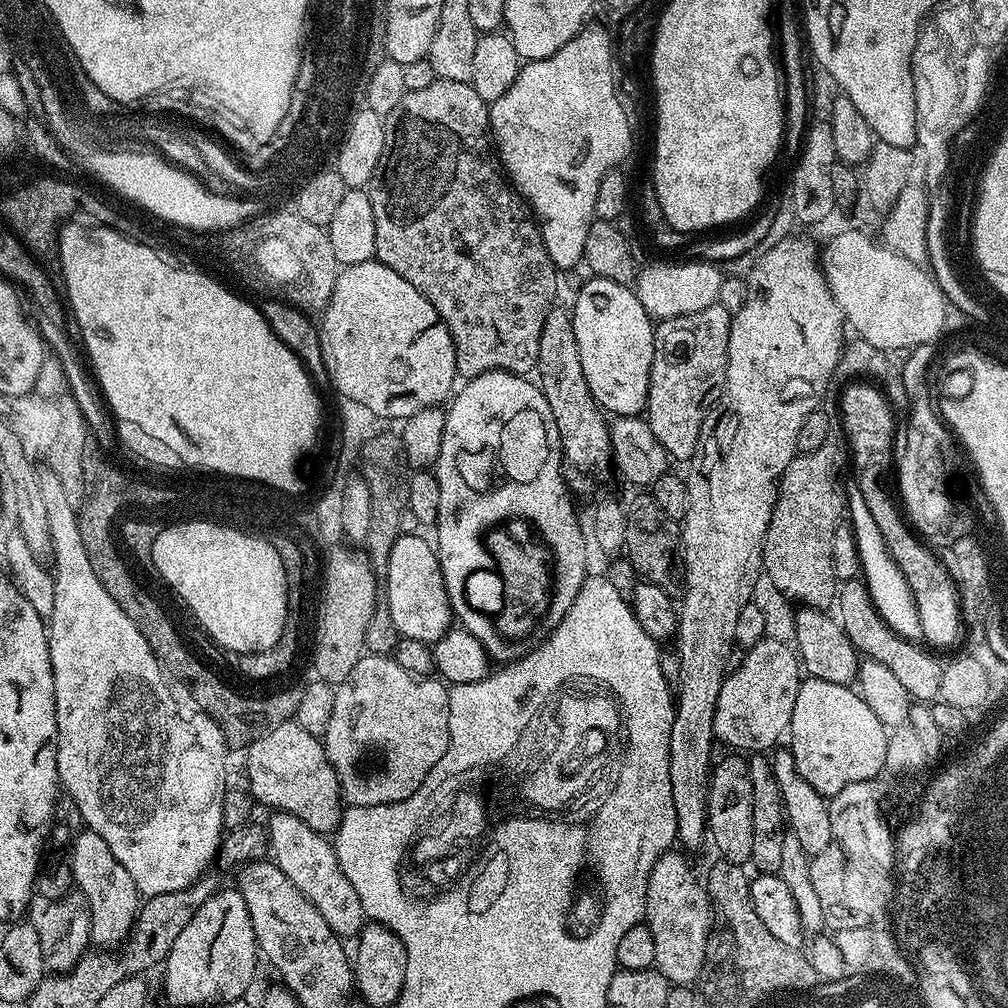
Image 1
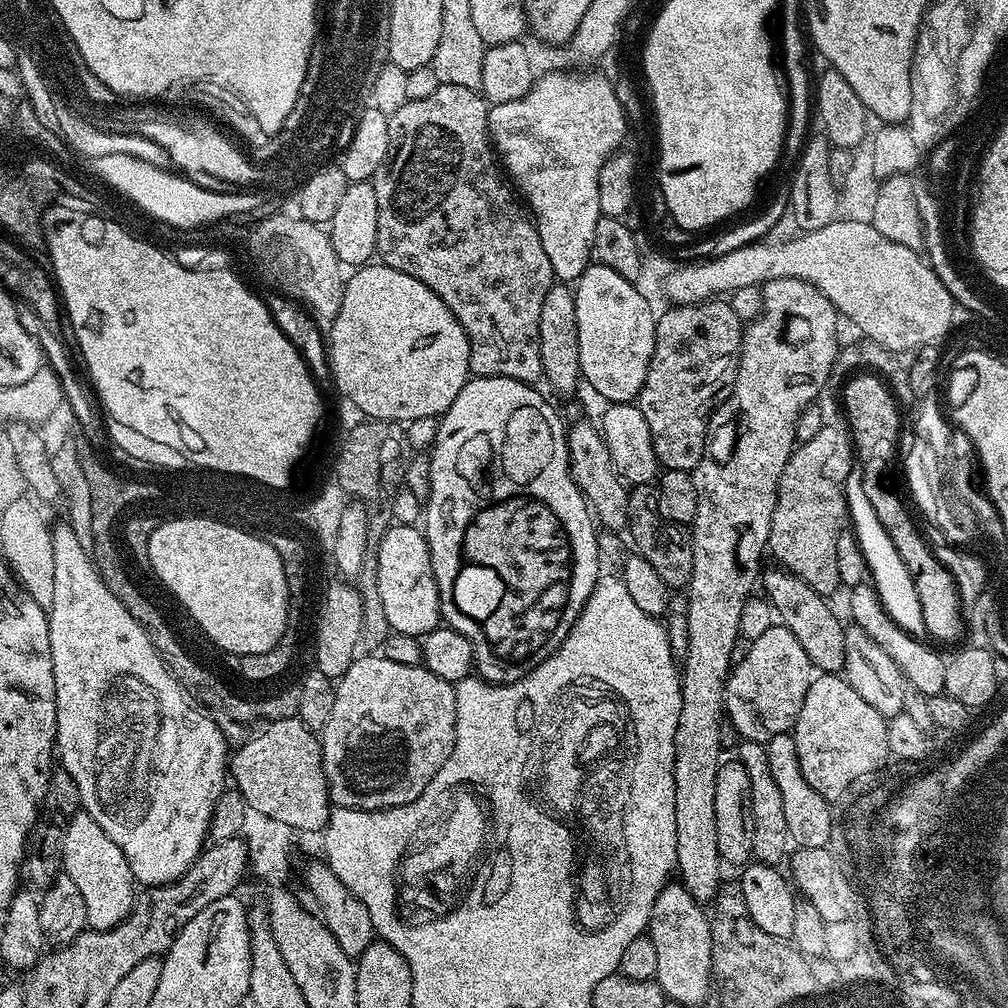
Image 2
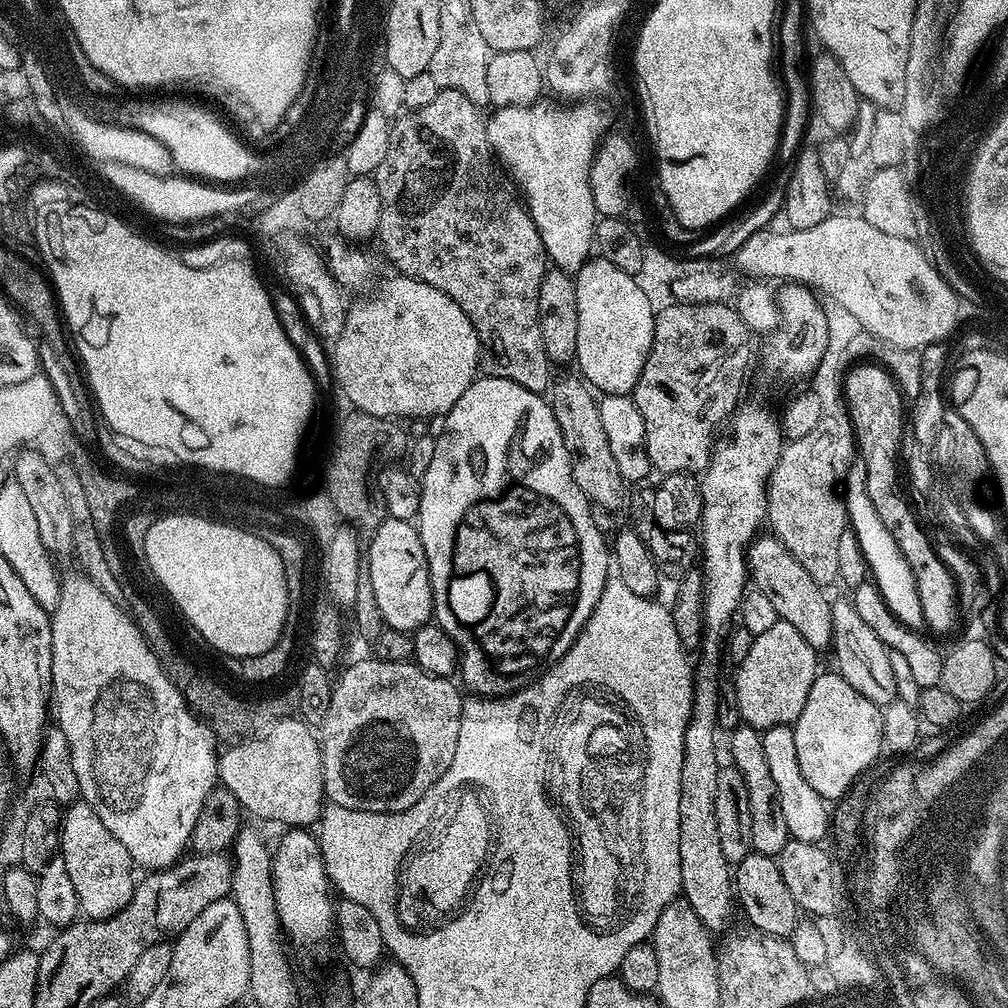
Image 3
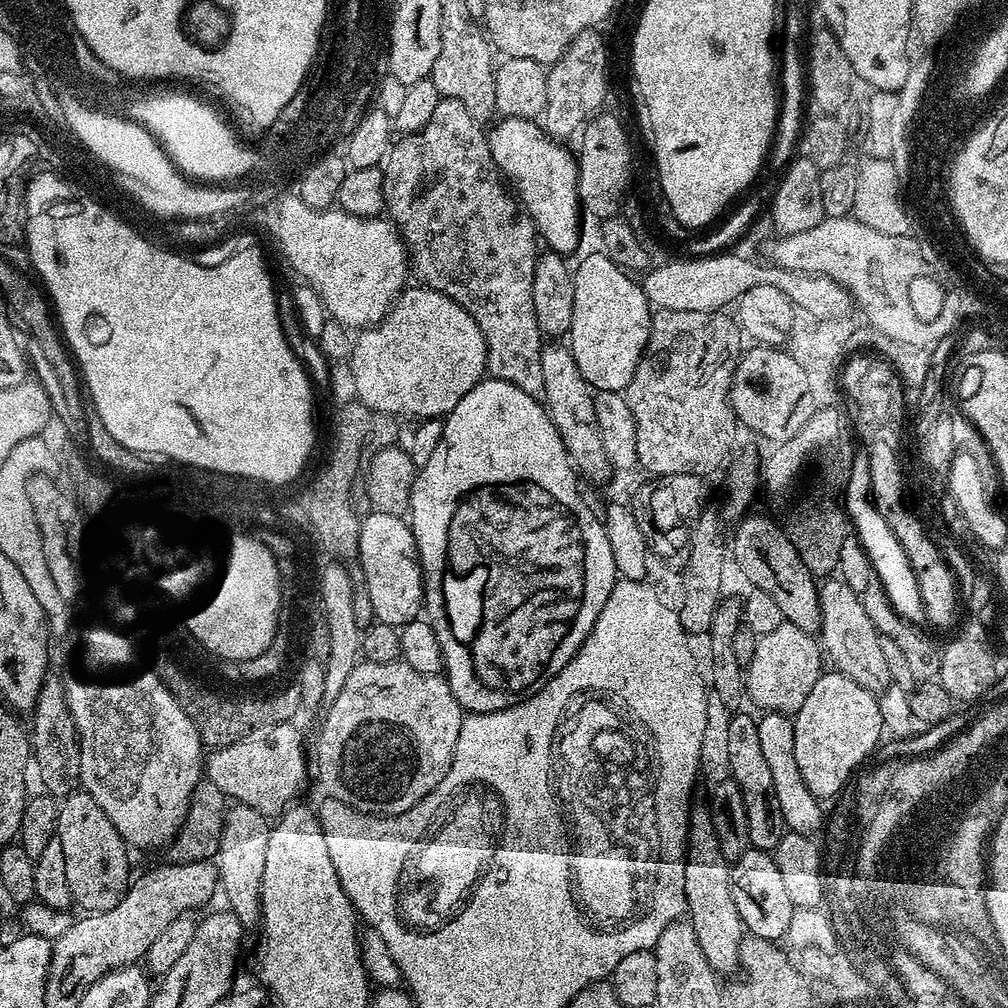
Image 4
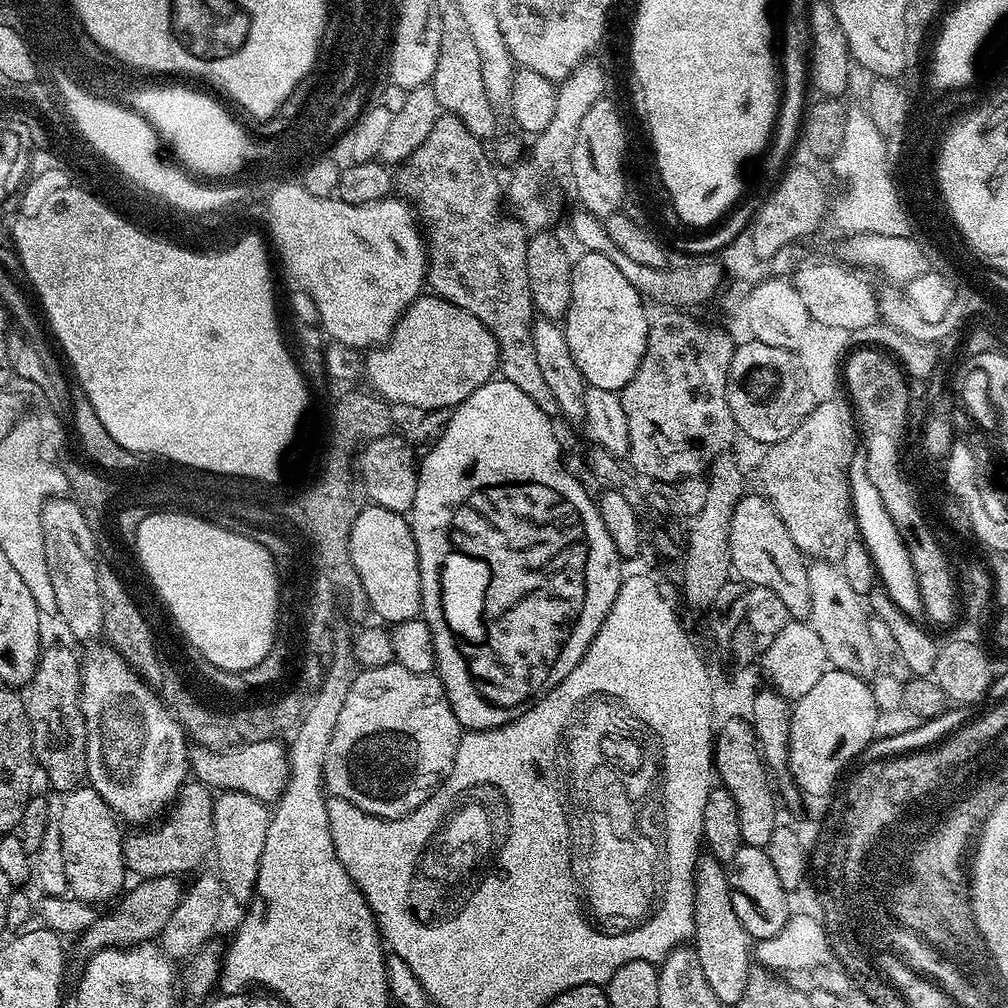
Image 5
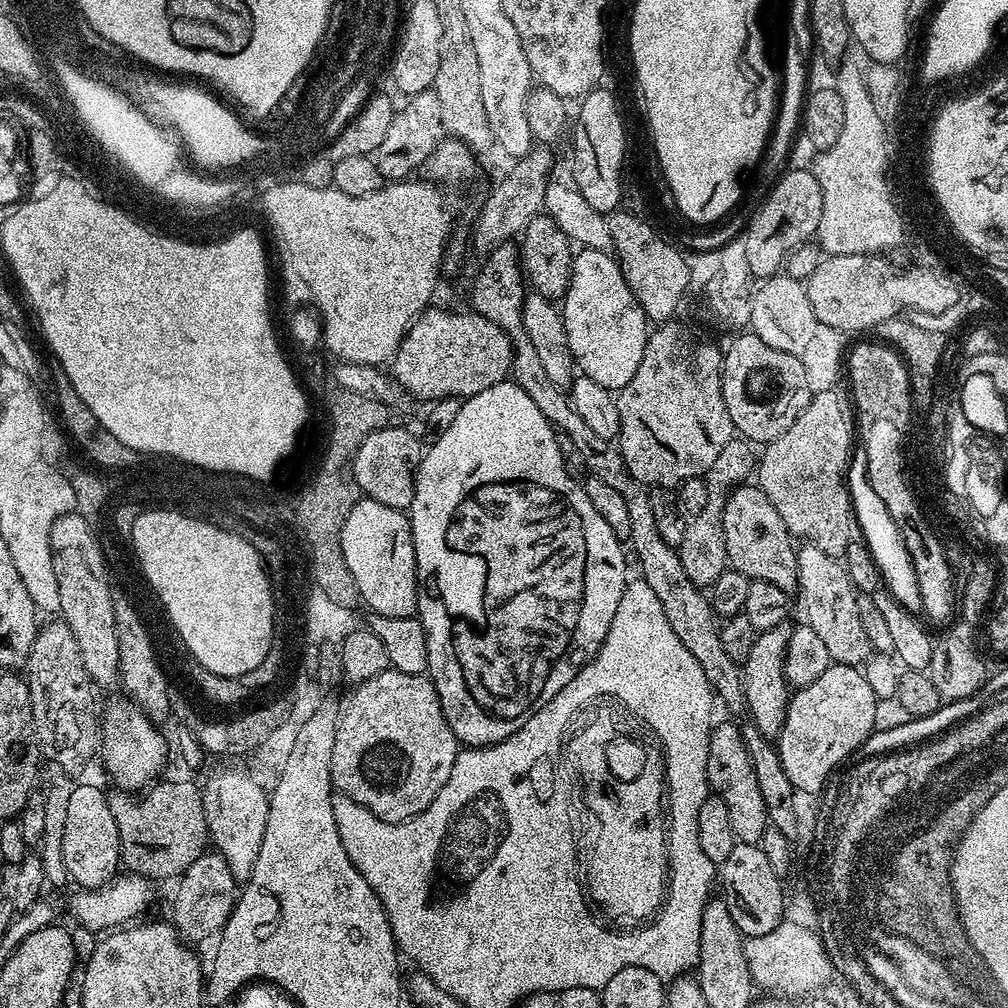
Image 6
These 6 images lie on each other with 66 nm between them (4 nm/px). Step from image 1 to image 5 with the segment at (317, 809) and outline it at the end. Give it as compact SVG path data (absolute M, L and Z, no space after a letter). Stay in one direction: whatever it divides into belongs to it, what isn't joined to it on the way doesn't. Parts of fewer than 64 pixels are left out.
M270 739L219 750L196 746L190 752L190 772L213 790L245 792L259 800L275 802L288 785L288 748L280 744L279 739Z

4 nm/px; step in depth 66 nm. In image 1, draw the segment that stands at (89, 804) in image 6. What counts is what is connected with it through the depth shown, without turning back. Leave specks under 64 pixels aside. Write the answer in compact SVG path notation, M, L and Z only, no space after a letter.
M81 830L75 833L73 840L76 841L72 844L72 860L70 859L72 879L75 887L83 894L88 903L90 930L92 931L91 943L100 950L119 949L128 939L136 921L136 915L140 913L142 903L140 891L134 886L134 878L130 878L130 874L126 874L122 862L118 862L118 858L114 858L114 854L110 854L110 846L106 846L106 842L102 842L102 838L98 838L98 834L94 834L91 830Z

